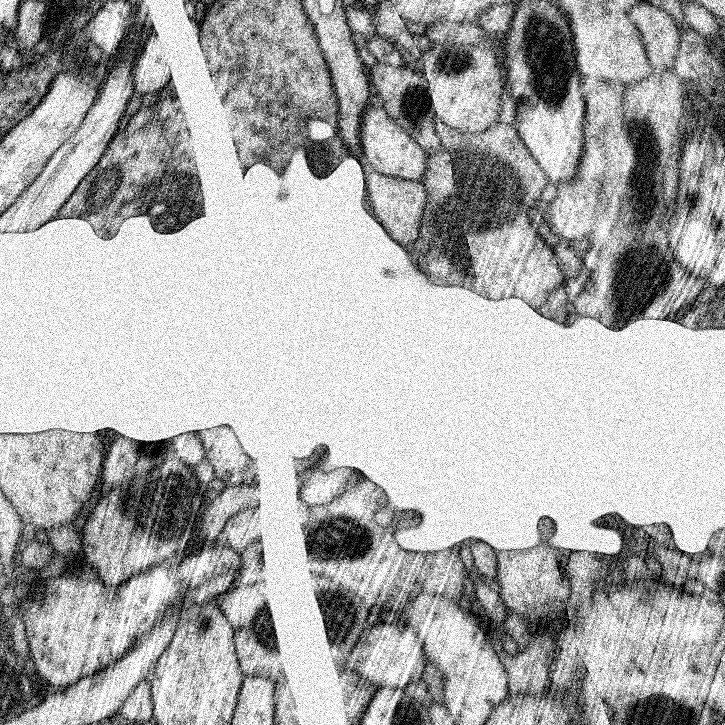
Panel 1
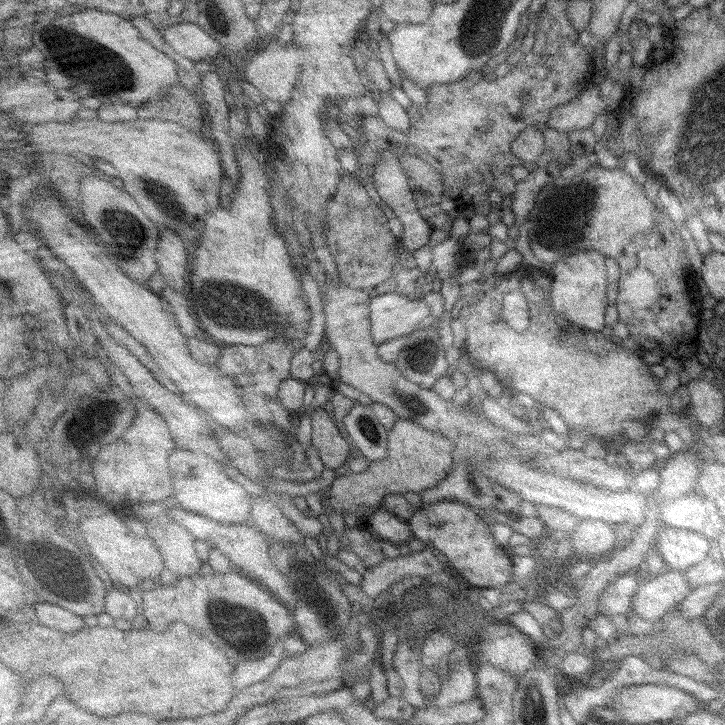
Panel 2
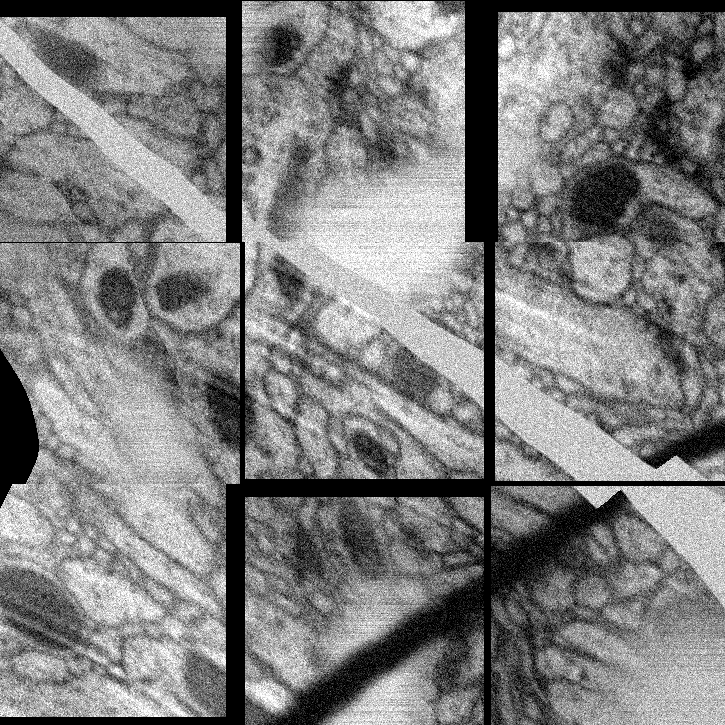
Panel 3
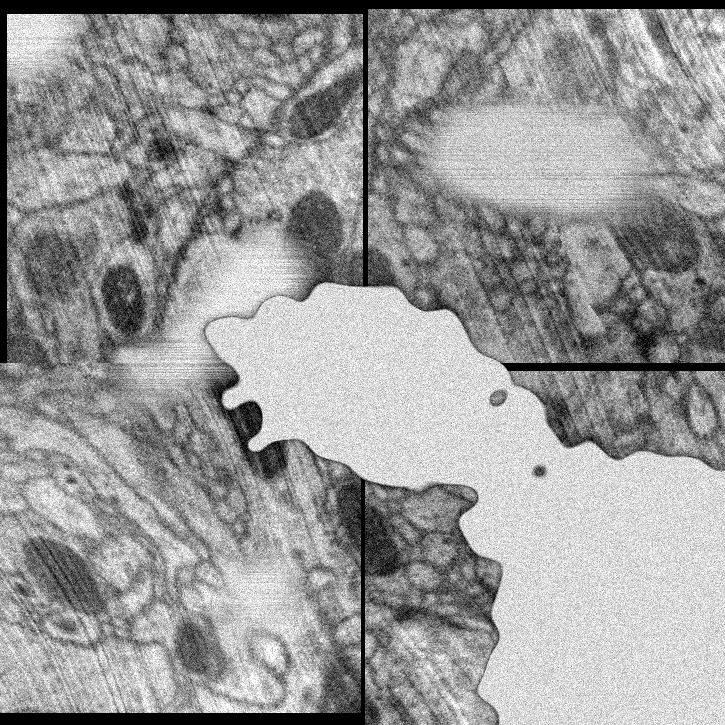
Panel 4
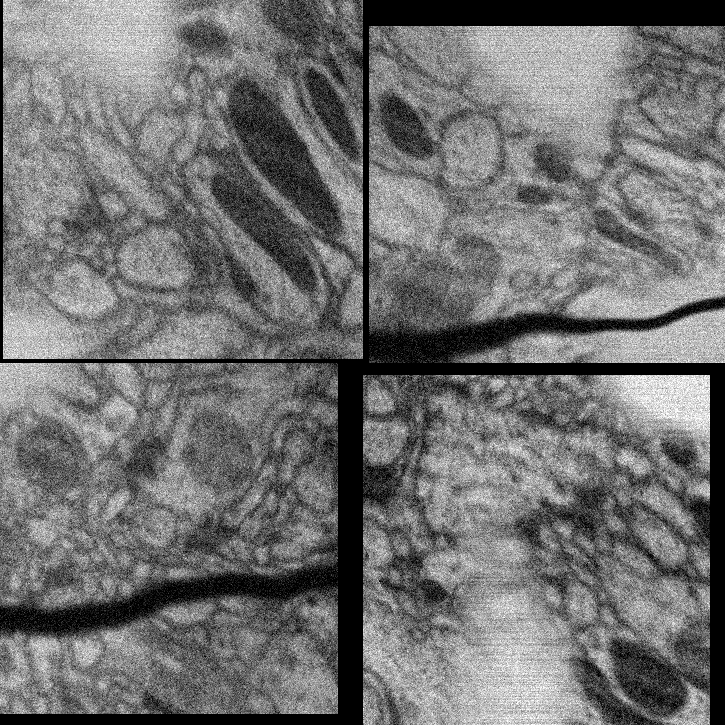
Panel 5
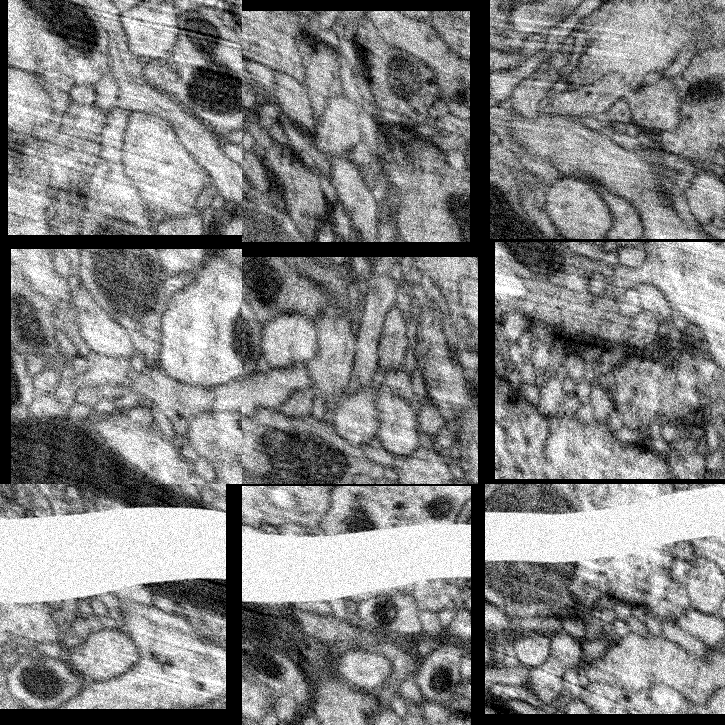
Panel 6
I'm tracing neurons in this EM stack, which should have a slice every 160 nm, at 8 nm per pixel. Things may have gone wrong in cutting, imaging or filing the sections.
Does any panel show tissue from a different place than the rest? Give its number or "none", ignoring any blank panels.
1

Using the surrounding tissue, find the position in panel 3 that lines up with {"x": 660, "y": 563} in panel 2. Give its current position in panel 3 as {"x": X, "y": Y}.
{"x": 610, "y": 548}

